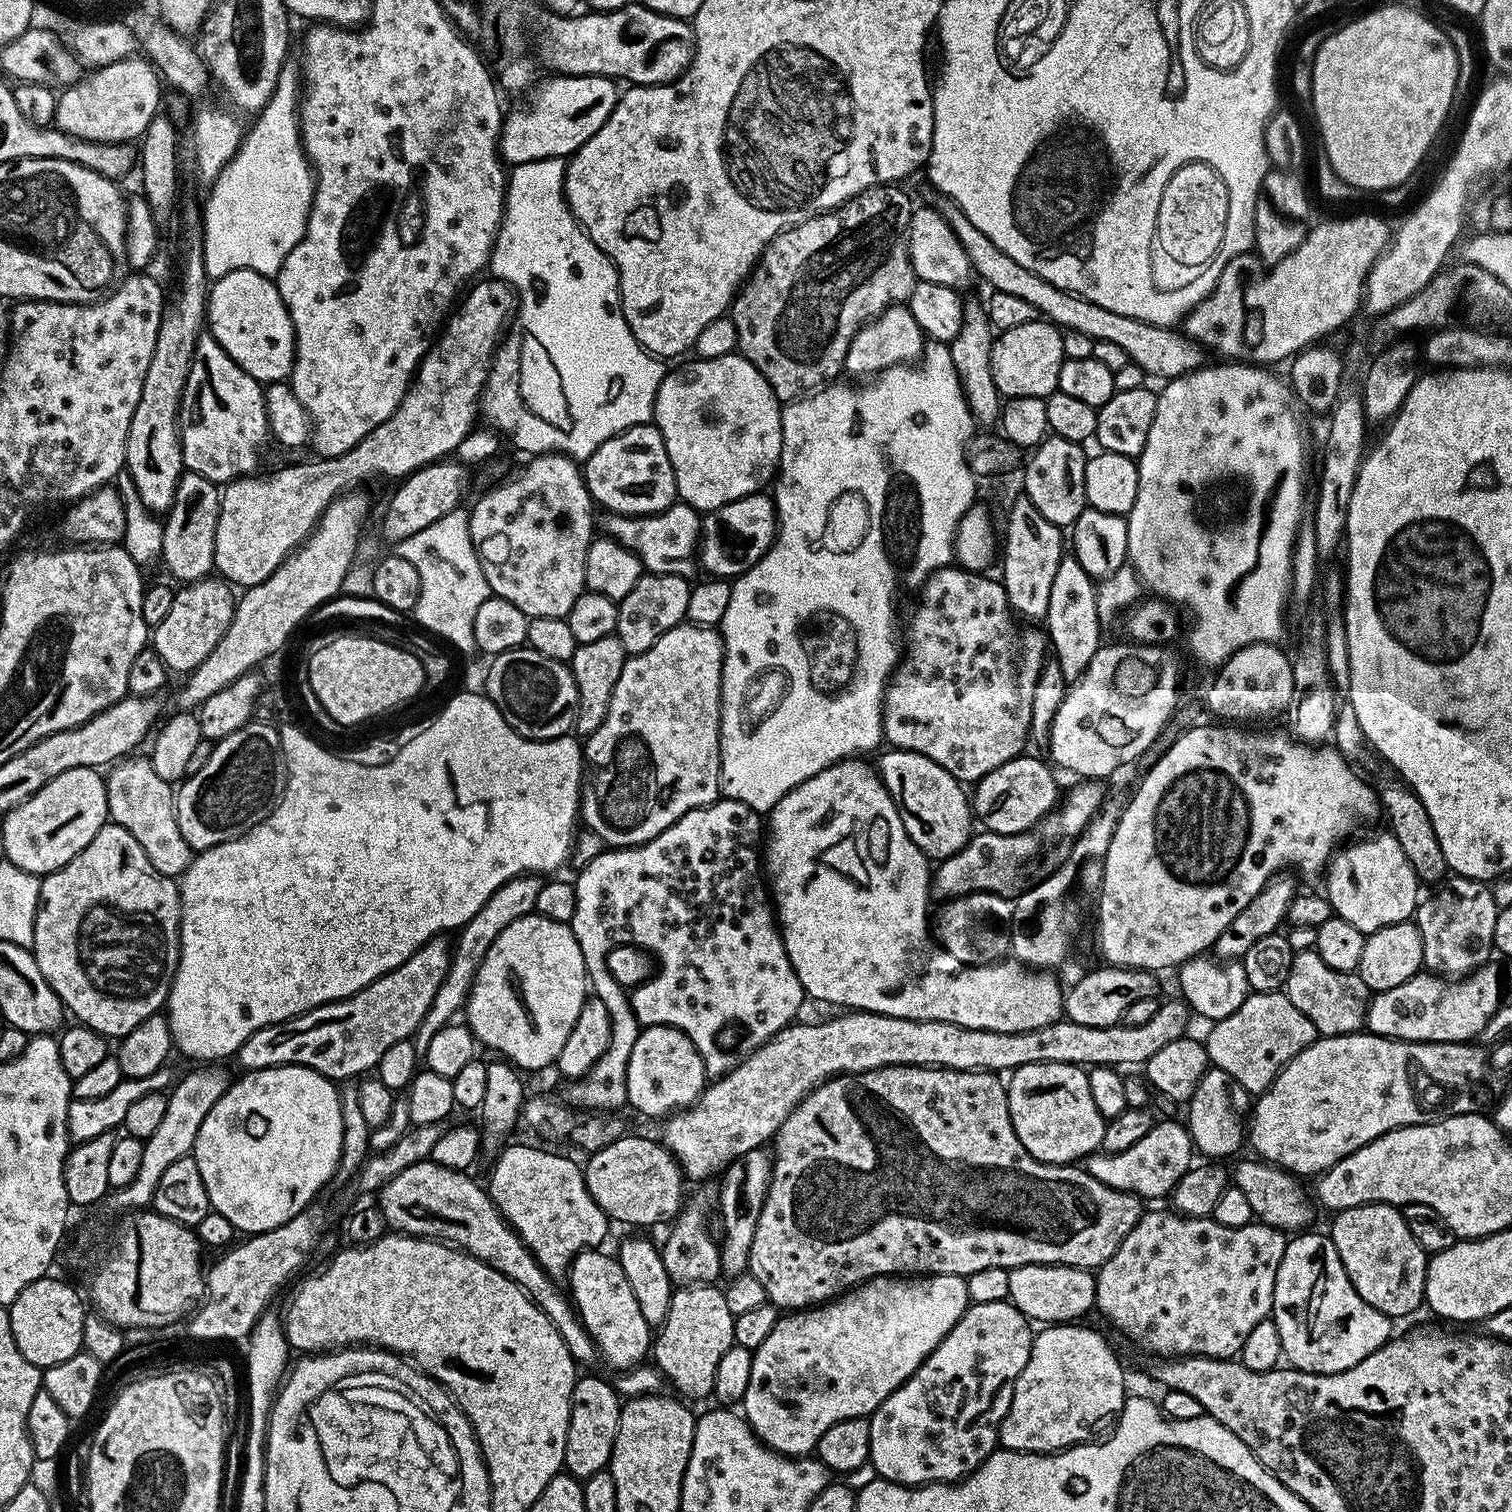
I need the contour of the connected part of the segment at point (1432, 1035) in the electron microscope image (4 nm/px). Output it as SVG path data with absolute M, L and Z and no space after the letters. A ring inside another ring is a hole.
M1479 967L1463 978L1441 978L1436 974L1417 974L1402 982L1402 986L1394 986L1394 990L1375 993L1368 1002L1367 1031L1374 1036L1390 1036L1413 1044L1463 1044L1475 1041L1475 1036L1487 1029L1490 1018L1499 1010L1502 1003L1500 972L1490 967Z

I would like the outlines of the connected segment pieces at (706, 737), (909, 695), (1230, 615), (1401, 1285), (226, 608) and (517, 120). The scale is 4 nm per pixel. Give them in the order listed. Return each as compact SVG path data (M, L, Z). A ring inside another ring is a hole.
M683 623L679 628L671 628L650 650L637 656L628 656L622 666L622 674L618 674L618 682L614 686L614 694L610 698L610 710L606 710L606 718L594 734L583 741L585 769L582 777L580 794L579 819L601 840L601 845L613 848L633 848L639 844L650 842L662 834L678 818L682 818L690 810L704 808L707 804L716 803L720 796L720 679L724 665L724 641L720 639L716 628L697 628L696 625Z
M959 566L940 568L928 577L926 583L919 589L918 595L920 595L920 605L913 610L912 617L908 620L908 648L906 644L906 655L899 661L884 697L883 739L887 743L889 740L889 745L892 748L901 748L907 752L922 754L926 758L930 758L930 762L938 762L938 766L942 766L942 770L946 770L955 780L959 780L965 786L972 786L986 774L990 774L990 770L998 770L998 766L1010 762L1015 756L1021 755L1025 751L1024 740L1026 744L1026 737L1030 732L1030 724L1025 717L1024 720L1020 717L1020 707L1023 704L1025 707L1026 697L1029 695L1030 689L1035 686L1036 679L1040 676L1040 670L1046 663L1044 651L1046 654L1050 645L1047 635L1039 627L1028 626L1028 629L1020 636L1020 668L1016 665L1016 660L1012 657L1012 651L1016 648L1016 628L1012 625L1014 613L1008 605L1003 583L999 579L991 580L988 574L969 572L967 568Z
M1224 362L1224 363L1228 363L1228 364L1220 364L1220 365L1218 365L1218 366L1217 366L1217 368L1208 368L1208 367L1209 367L1209 366L1201 366L1201 367L1199 367L1199 368L1197 368L1197 369L1196 369L1196 371L1195 371L1195 372L1189 372L1189 373L1188 373L1188 375L1187 375L1187 376L1178 376L1178 377L1176 377L1176 379L1175 379L1175 380L1170 380L1170 381L1167 381L1167 383L1165 383L1165 384L1164 384L1164 385L1163 385L1163 387L1164 387L1164 389L1162 389L1162 390L1161 390L1161 389L1159 389L1159 392L1158 392L1158 395L1157 395L1157 397L1156 397L1156 417L1155 417L1155 418L1154 418L1154 422L1153 422L1153 423L1152 423L1152 425L1151 425L1151 426L1150 426L1150 438L1146 438L1146 446L1145 446L1145 447L1144 447L1144 449L1143 449L1143 450L1142 450L1142 454L1141 454L1141 455L1140 455L1140 457L1138 457L1138 467L1139 467L1139 470L1140 470L1140 477L1139 477L1139 478L1138 478L1138 490L1137 490L1137 491L1136 491L1136 497L1135 497L1135 498L1134 498L1134 506L1133 506L1133 507L1132 507L1132 508L1131 508L1131 510L1129 510L1129 511L1128 511L1128 514L1127 514L1127 517L1126 517L1126 519L1127 519L1127 522L1128 522L1128 558L1127 558L1127 563L1128 563L1128 564L1129 564L1129 565L1130 565L1130 567L1131 567L1131 568L1132 568L1132 569L1133 569L1133 571L1134 571L1134 572L1135 572L1135 573L1136 573L1136 575L1137 575L1137 576L1138 576L1138 577L1139 577L1139 581L1140 581L1140 583L1141 583L1141 585L1143 585L1143 587L1144 587L1144 588L1145 588L1145 589L1147 589L1147 591L1148 591L1148 588L1149 588L1149 590L1150 590L1150 591L1152 591L1152 592L1149 592L1149 593L1151 593L1151 595L1152 595L1152 596L1153 596L1153 597L1156 597L1156 598L1159 598L1159 599L1162 599L1162 600L1167 600L1167 601L1169 601L1169 602L1171 602L1171 603L1172 603L1172 604L1173 604L1173 605L1176 605L1176 606L1181 606L1181 605L1180 605L1180 604L1185 604L1185 606L1186 606L1186 607L1188 607L1188 608L1189 608L1189 610L1190 610L1190 611L1192 611L1192 629L1190 629L1190 630L1189 630L1189 632L1188 632L1188 648L1189 648L1189 650L1190 650L1190 651L1192 651L1192 656L1193 656L1193 658L1194 658L1194 659L1196 659L1196 660L1197 660L1197 662L1198 662L1198 663L1200 663L1200 664L1205 664L1205 666L1206 666L1206 667L1208 667L1208 668L1212 668L1212 667L1213 667L1213 668L1212 668L1212 669L1215 669L1215 668L1216 668L1216 667L1217 667L1217 666L1219 666L1219 665L1221 665L1221 664L1225 664L1225 662L1227 662L1227 661L1228 661L1228 659L1230 659L1230 657L1231 657L1231 656L1233 656L1233 654L1234 654L1234 653L1235 653L1235 652L1237 652L1237 650L1239 650L1239 649L1240 649L1240 648L1245 648L1245 647L1246 647L1246 646L1250 646L1250 645L1251 645L1251 644L1274 644L1274 643L1277 643L1277 642L1280 642L1280 641L1283 641L1283 639L1282 639L1282 638L1283 638L1283 636L1284 636L1284 607L1286 607L1286 606L1287 606L1287 604L1288 604L1288 600L1289 600L1289 601L1290 601L1290 589L1291 589L1291 586L1292 586L1292 546L1293 546L1293 544L1295 544L1295 543L1296 543L1296 533L1297 533L1297 532L1299 532L1299 531L1300 531L1300 529L1301 529L1301 527L1302 527L1302 521L1300 521L1300 519L1302 519L1302 518L1303 518L1303 516L1304 516L1304 471L1306 471L1306 470L1307 470L1307 468L1308 468L1308 444L1307 444L1307 442L1306 442L1306 441L1304 441L1304 424L1303 424L1303 422L1302 422L1302 421L1300 421L1300 416L1299 416L1299 414L1298 414L1298 413L1296 413L1296 408L1297 408L1297 409L1298 409L1298 404L1297 404L1297 401L1296 401L1296 400L1295 400L1295 399L1294 399L1294 393L1293 393L1293 390L1292 390L1292 388L1291 388L1291 387L1289 387L1289 385L1288 385L1288 384L1287 384L1287 383L1285 383L1285 381L1284 381L1284 380L1283 380L1283 382L1282 382L1282 381L1280 381L1280 380L1279 380L1279 378L1278 378L1278 377L1276 377L1276 376L1275 376L1275 374L1274 374L1274 373L1272 373L1272 372L1275 372L1275 371L1272 371L1272 370L1269 370L1269 369L1268 369L1268 368L1267 368L1267 367L1264 367L1264 366L1253 366L1253 365L1252 365L1252 364L1251 364L1251 363L1248 363L1248 362Z
M1363 1204L1335 1213L1330 1235L1342 1258L1342 1266L1358 1294L1389 1318L1408 1316L1425 1303L1424 1287L1428 1273L1429 1253L1414 1242L1406 1227L1403 1211L1390 1204Z
M212 579L185 583L177 591L170 614L166 614L166 619L151 633L151 647L169 673L191 674L208 657L210 650L218 646L222 634L226 634L230 622L236 616L237 597L232 596L233 589L223 579Z
M559 74L549 77L549 80L541 79L527 93L528 104L503 117L498 151L505 165L571 157L582 145L590 142L598 130L602 130L606 118L610 118L614 106L620 101L617 81L613 77Z

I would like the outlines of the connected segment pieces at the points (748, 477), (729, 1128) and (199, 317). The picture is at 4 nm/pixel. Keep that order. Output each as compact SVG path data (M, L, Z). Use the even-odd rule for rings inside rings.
M733 354L724 357L705 360L694 359L693 364L680 368L677 372L669 371L664 380L658 386L656 395L656 411L654 423L657 428L667 429L668 424L668 403L672 400L672 436L670 432L670 444L677 457L688 455L688 460L696 464L711 454L712 448L720 456L724 456L724 464L717 466L713 472L707 472L700 468L692 476L692 497L691 503L697 512L707 514L723 504L734 502L743 496L749 496L761 491L764 483L771 481L777 475L780 462L780 451L784 445L782 438L782 411L781 401L777 400L772 393L772 387L762 378L762 374L752 365L746 357ZM720 420L728 433L723 436L716 427Z
M1175 998L1176 1000L1168 1000L1159 1005L1157 1013L1150 1022L1142 1022L1141 1024L1125 1024L1123 1022L1114 1026L1106 1026L1105 1028L1095 1028L1094 1026L1078 1026L1078 1022L1067 1018L1054 1022L1050 1026L1042 1026L1038 1030L1030 1030L1029 1032L1019 1032L1018 1034L998 1034L997 1032L987 1032L986 1030L974 1030L973 1028L963 1028L957 1024L950 1022L938 1022L937 1020L903 1020L902 1018L894 1018L893 1016L883 1016L877 1012L857 1012L855 1010L845 1011L844 1016L836 1016L833 1020L824 1020L821 1024L800 1024L801 1022L793 1022L779 1032L772 1040L768 1040L757 1052L746 1057L727 1076L722 1076L713 1079L701 1093L695 1104L687 1110L679 1110L671 1113L663 1121L664 1136L662 1135L662 1143L673 1156L676 1157L677 1164L680 1165L685 1177L689 1181L692 1180L708 1180L715 1172L723 1173L728 1165L733 1160L738 1160L750 1150L755 1148L764 1148L765 1145L775 1137L780 1128L786 1122L786 1118L791 1114L793 1108L808 1095L809 1092L816 1089L825 1080L831 1080L833 1076L843 1076L854 1072L876 1072L880 1068L886 1066L898 1066L899 1064L917 1064L923 1068L953 1068L959 1072L994 1072L997 1074L1007 1073L1009 1070L1020 1068L1024 1064L1049 1064L1050 1062L1062 1062L1063 1064L1078 1064L1081 1066L1121 1066L1120 1064L1140 1064L1147 1065L1150 1058L1154 1058L1154 1054L1158 1054L1158 1050L1162 1050L1162 1046L1170 1046L1170 1042L1179 1040L1181 1036L1189 1031L1188 1016L1190 1017L1190 1009L1183 999Z
M199 211L184 216L184 253L180 256L180 293L176 296L176 310L168 321L160 325L154 358L146 376L142 398L128 431L126 472L136 483L140 500L152 512L167 513L184 466L184 446L180 443L180 402L184 388L194 372L196 344L206 328L210 278L204 261L204 226Z

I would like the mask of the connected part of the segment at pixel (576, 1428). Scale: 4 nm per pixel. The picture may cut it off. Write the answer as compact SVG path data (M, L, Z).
M581 1375L572 1391L572 1417L566 1434L564 1468L567 1475L587 1478L605 1471L612 1459L614 1438L620 1425L622 1397L611 1383L596 1376Z

